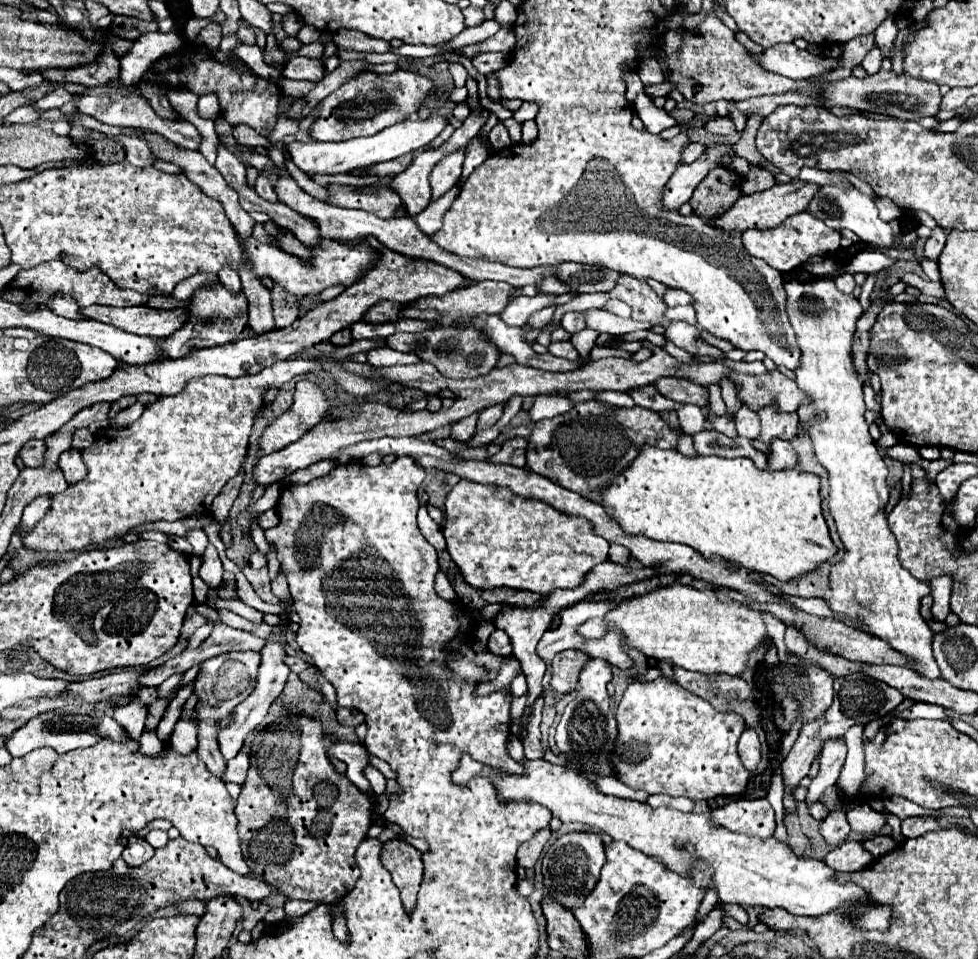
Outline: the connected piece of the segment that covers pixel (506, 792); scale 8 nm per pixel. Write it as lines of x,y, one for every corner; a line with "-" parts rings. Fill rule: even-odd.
463,753
451,779
455,785
467,785
473,777
485,777
495,785
501,803
539,803
561,823
577,823
581,831
589,833
607,833
613,841
625,841
633,849
647,853
683,877
695,869
697,861
703,861
715,871
705,893
715,889
721,903
737,903
741,907
759,905
769,909
783,907
785,911
803,917
823,915
835,909
857,911
857,927
887,931
891,917
887,907
867,907
867,895
857,885
839,885
831,879
835,871
823,861
801,859
787,843
777,841
775,837
755,839
731,833
729,829
715,825
711,813
679,813
667,807
653,809
641,801
605,795
573,769
551,765
543,759
525,759
519,763
523,773
505,773
475,761
469,753
-
687,845
693,845
693,853
687,851

